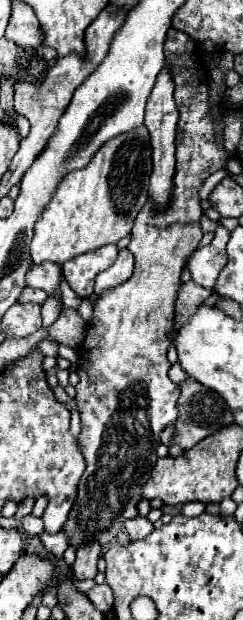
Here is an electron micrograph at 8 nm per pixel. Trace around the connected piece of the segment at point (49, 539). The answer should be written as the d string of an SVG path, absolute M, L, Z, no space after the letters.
M61 531L61 533L55 533L55 535L41 533L41 535L37 535L37 537L41 539L43 547L45 547L51 555L55 555L57 559L61 559L61 557L63 557L63 553L65 553L65 549L69 547L69 543L67 543L67 539L65 539L65 533L63 533L63 531Z

